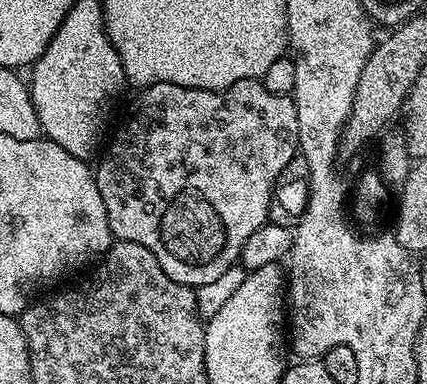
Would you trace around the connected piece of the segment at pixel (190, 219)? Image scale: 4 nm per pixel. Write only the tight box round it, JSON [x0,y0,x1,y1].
[94,78,297,288]

